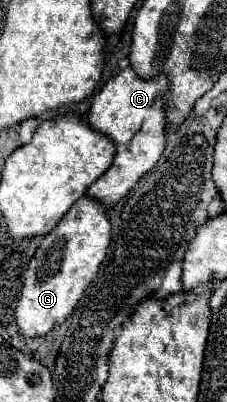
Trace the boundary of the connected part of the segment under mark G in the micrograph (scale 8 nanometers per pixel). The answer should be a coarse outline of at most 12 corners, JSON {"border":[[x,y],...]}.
{"border":[[84,195],[44,235],[16,323],[66,321],[110,245],[106,207]]}

